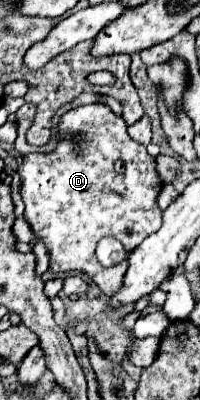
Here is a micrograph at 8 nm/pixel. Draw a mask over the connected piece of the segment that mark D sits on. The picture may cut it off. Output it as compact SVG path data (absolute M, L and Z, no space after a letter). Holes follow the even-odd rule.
M82 105L68 111L60 119L60 131L64 131L64 139L58 143L58 149L52 153L28 153L24 155L24 163L18 167L22 175L22 199L26 205L24 217L36 231L36 235L46 243L50 251L54 273L64 271L82 271L86 273L102 293L114 295L118 287L122 287L122 275L126 273L126 261L116 263L114 267L102 267L96 259L94 247L104 235L112 235L120 239L126 251L134 251L148 235L158 231L162 223L162 211L158 209L156 197L162 189L160 175L156 171L154 157L148 155L144 145L138 145L128 135L128 125L122 117L114 115L108 105ZM122 159L126 163L124 173L114 171L114 161Z

